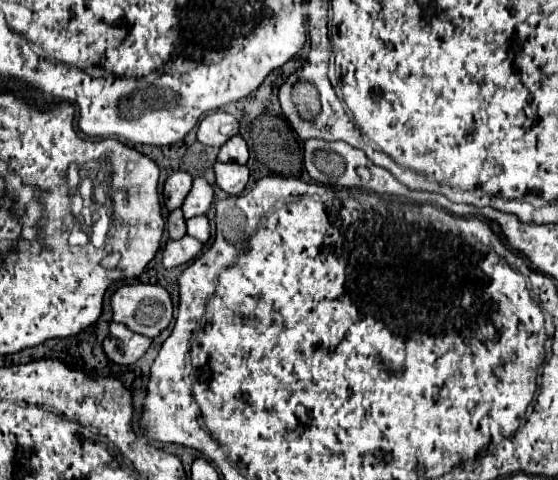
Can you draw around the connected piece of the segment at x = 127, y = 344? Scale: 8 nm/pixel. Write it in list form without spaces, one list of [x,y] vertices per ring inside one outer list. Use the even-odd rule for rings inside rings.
[[[111,323],[109,335],[103,341],[103,349],[113,363],[131,365],[145,355],[151,343],[153,343],[151,337],[139,335],[123,323]]]

